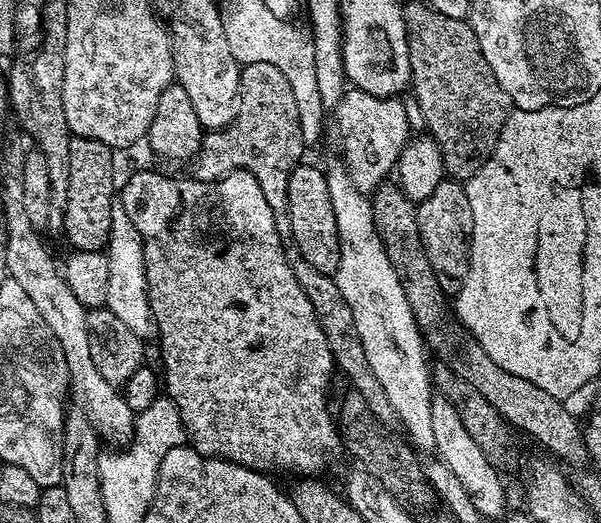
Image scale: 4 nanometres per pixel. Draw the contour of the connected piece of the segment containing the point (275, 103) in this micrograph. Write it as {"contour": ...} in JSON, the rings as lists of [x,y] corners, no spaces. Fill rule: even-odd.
{"contour":[[[275,64],[242,65],[241,93],[236,107],[237,114],[230,126],[204,135],[203,154],[206,158],[205,167],[199,173],[200,181],[217,182],[232,170],[246,170],[255,176],[255,180],[259,180],[259,188],[263,188],[263,196],[267,198],[267,204],[275,216],[275,228],[279,232],[287,264],[291,264],[295,280],[299,280],[303,292],[307,292],[307,300],[311,300],[311,308],[315,308],[315,316],[319,316],[319,328],[323,328],[323,336],[331,348],[334,367],[351,380],[350,387],[359,392],[375,417],[384,422],[392,421],[391,402],[383,384],[379,383],[375,372],[371,370],[367,352],[363,352],[363,340],[359,340],[355,316],[351,316],[351,308],[347,308],[343,292],[339,292],[336,281],[330,275],[311,268],[311,264],[303,260],[303,252],[299,252],[299,244],[295,244],[295,236],[291,233],[287,184],[293,169],[304,159],[301,157],[307,150],[307,143],[303,140],[303,128],[299,128],[299,108],[295,108],[295,95],[291,92],[291,84],[287,84],[287,76],[283,76]]]}

